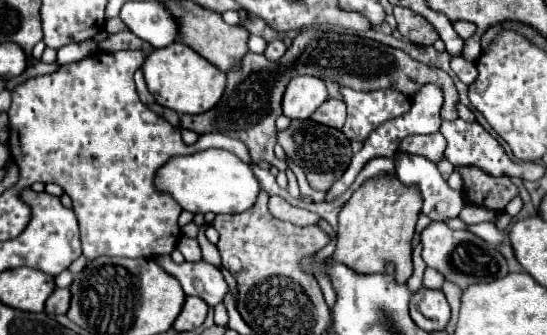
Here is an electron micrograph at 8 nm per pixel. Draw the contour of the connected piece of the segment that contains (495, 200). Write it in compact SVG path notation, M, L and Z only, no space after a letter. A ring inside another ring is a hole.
M474 166L456 168L456 172L460 172L464 178L464 196L470 204L502 212L506 204L518 194L518 188L510 182L508 176L494 178Z

